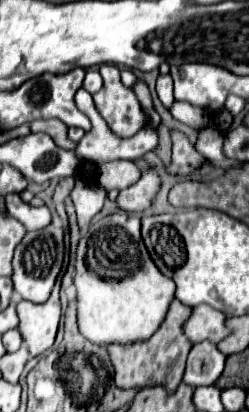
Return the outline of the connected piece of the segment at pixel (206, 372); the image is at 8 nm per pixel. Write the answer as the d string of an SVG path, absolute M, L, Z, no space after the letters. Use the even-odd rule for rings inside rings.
M200 342L192 346L188 354L188 366L184 372L184 384L198 388L198 386L212 386L222 370L224 370L226 356L210 342Z

